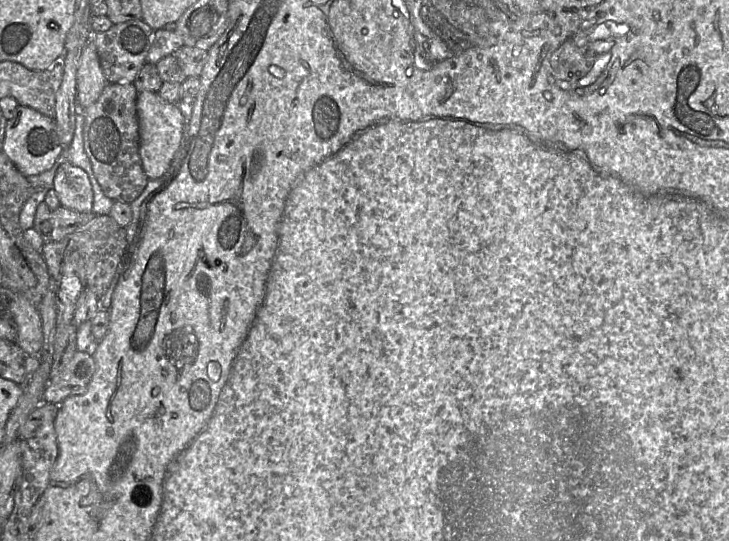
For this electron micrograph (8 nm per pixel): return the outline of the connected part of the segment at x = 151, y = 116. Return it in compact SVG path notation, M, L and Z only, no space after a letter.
M138 92L136 99L139 122L139 154L142 168L148 179L169 173L170 165L183 134L183 115L176 103L170 103L157 92Z

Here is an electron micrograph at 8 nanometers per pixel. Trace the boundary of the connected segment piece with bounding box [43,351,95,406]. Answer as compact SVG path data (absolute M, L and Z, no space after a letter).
M76 351L69 364L55 377L50 377L43 394L45 403L61 405L69 396L84 394L95 372L93 356Z

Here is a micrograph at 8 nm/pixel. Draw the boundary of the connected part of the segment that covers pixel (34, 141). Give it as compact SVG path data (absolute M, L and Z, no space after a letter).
M19 105L15 116L7 120L2 152L25 177L38 175L49 170L63 151L57 135L54 119L36 110Z

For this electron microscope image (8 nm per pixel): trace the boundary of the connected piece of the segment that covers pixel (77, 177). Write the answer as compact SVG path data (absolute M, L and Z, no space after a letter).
M69 162L62 163L54 177L53 190L60 206L79 213L92 212L93 191L87 173Z

